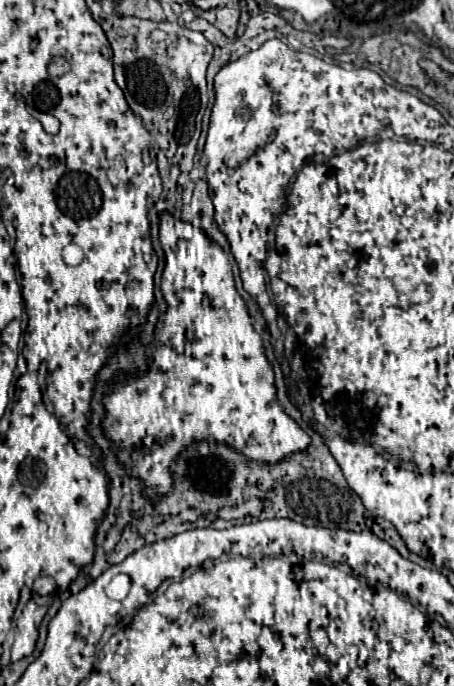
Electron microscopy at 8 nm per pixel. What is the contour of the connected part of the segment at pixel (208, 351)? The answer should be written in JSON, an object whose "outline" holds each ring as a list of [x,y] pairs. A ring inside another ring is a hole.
{"outline":[[[162,214],[160,216],[162,222],[160,222],[160,244],[164,248],[164,254],[166,254],[166,268],[164,268],[164,274],[162,274],[162,294],[164,294],[164,300],[168,304],[168,312],[164,314],[162,318],[162,324],[158,328],[158,342],[164,340],[164,346],[156,346],[154,348],[154,362],[148,370],[148,374],[144,378],[138,378],[138,380],[126,380],[126,378],[118,378],[116,380],[116,386],[114,386],[114,392],[110,396],[106,396],[106,410],[108,410],[108,416],[104,420],[104,428],[106,428],[106,434],[112,442],[118,444],[118,462],[126,466],[126,470],[144,480],[146,482],[146,494],[150,498],[158,496],[158,494],[168,494],[172,490],[172,478],[170,478],[170,462],[174,460],[174,456],[186,448],[192,440],[204,440],[204,438],[214,438],[214,440],[222,440],[230,446],[234,446],[238,452],[246,454],[248,458],[252,460],[262,460],[262,462],[278,462],[280,458],[284,458],[286,454],[290,452],[296,452],[296,450],[302,450],[302,448],[308,448],[310,444],[310,438],[306,432],[302,432],[302,428],[282,410],[282,406],[278,404],[278,398],[276,398],[276,388],[274,388],[274,376],[272,376],[272,366],[270,362],[266,360],[264,356],[264,348],[262,346],[256,346],[256,342],[262,342],[260,334],[254,332],[252,328],[252,320],[250,320],[250,314],[246,310],[246,304],[244,300],[238,296],[236,288],[234,288],[234,278],[232,278],[232,270],[230,270],[230,262],[226,258],[226,254],[222,252],[222,248],[218,244],[214,244],[202,230],[182,222],[182,220],[176,220],[174,216],[170,214]],[[224,342],[248,342],[248,346],[224,346]]]}

